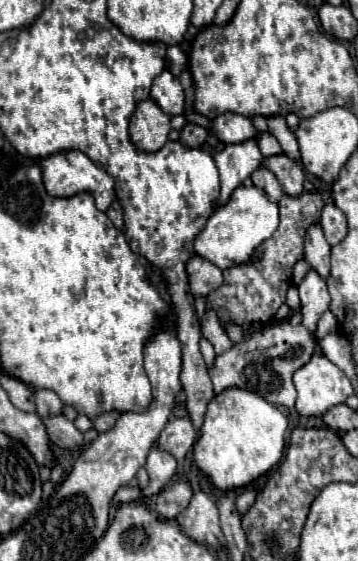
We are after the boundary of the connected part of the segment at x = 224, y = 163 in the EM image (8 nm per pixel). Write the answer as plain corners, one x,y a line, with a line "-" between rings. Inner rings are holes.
245,140
245,142
237,142
237,144
225,144
225,148
215,154
215,162
219,168
219,176
221,176
221,196
219,202
225,204
227,196
231,196
231,192
245,180
249,178
249,174
263,166
263,154
259,152
257,142

